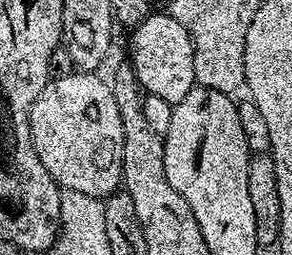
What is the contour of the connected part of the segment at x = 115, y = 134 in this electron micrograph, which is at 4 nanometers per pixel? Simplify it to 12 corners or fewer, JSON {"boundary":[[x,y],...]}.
{"boundary":[[99,73],[48,78],[31,136],[63,191],[123,187],[123,118]]}

